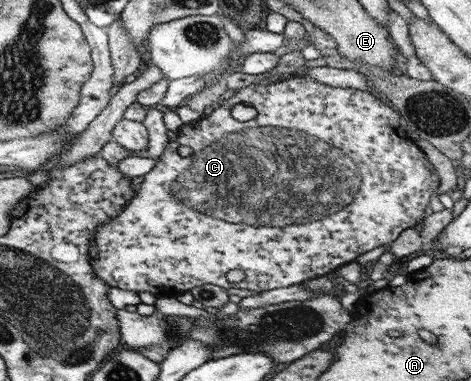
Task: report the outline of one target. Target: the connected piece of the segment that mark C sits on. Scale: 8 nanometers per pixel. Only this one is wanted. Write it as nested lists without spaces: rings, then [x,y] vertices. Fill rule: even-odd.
[[[295,76],[293,79],[265,85],[253,83],[237,90],[231,98],[224,99],[221,105],[216,105],[211,114],[198,116],[193,122],[184,123],[177,131],[177,139],[168,144],[165,154],[156,161],[155,168],[143,177],[139,191],[135,192],[135,196],[130,199],[121,214],[95,228],[90,257],[93,274],[109,288],[116,287],[137,293],[145,291],[155,293],[159,298],[176,298],[193,287],[206,284],[214,284],[227,290],[239,288],[259,293],[291,287],[322,276],[327,277],[340,266],[356,261],[357,257],[366,251],[392,244],[400,233],[414,228],[417,221],[425,217],[430,199],[440,186],[433,164],[400,126],[401,118],[391,105],[383,103],[370,89],[329,87],[311,77]],[[237,103],[255,107],[257,116],[246,122],[233,118],[231,109]],[[233,269],[241,269],[245,274],[245,279],[240,283],[229,283],[227,280],[227,273]]]

